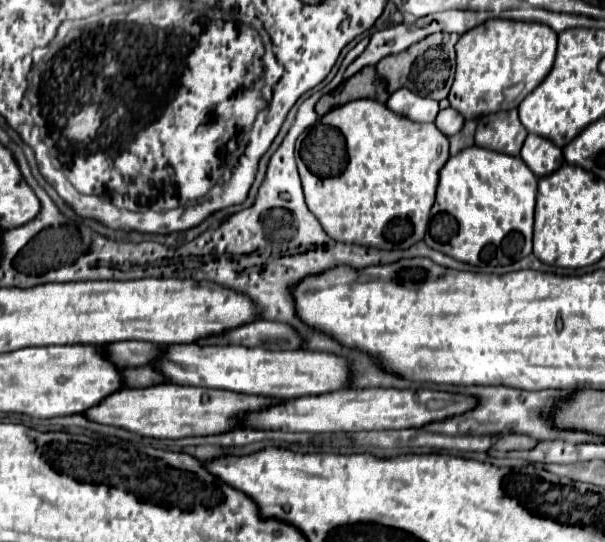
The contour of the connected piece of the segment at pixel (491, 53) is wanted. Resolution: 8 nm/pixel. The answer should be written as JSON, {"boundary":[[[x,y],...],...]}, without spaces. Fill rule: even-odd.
{"boundary":[[[487,20],[485,24],[465,32],[459,38],[455,50],[457,66],[455,80],[449,92],[449,104],[465,120],[477,120],[497,110],[517,108],[517,104],[545,80],[555,60],[557,32],[537,22]],[[515,84],[523,84],[525,88],[517,100],[507,102],[505,90]]]}

